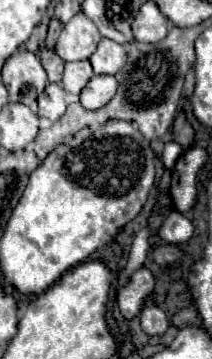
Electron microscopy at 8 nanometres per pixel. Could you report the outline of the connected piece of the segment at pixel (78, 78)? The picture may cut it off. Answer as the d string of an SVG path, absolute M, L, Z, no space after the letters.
M80 60L80 62L66 62L64 66L64 76L62 76L62 86L66 92L70 94L80 94L82 88L90 82L90 78L94 76L92 66L88 60Z

